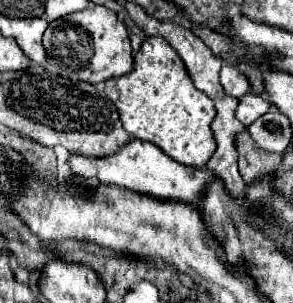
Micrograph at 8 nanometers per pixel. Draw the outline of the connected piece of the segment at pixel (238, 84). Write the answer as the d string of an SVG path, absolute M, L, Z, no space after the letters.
M231 65L221 67L221 85L223 85L225 93L229 93L231 97L237 97L237 99L243 97L245 93L249 93L249 83Z

